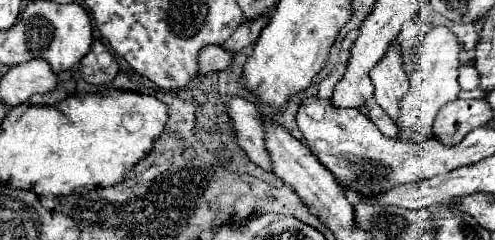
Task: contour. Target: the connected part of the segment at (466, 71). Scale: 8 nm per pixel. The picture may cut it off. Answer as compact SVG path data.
M462 60L460 64L460 74L458 74L458 82L460 82L460 88L462 90L474 90L478 86L478 74L472 66L466 66L464 64L466 60Z

